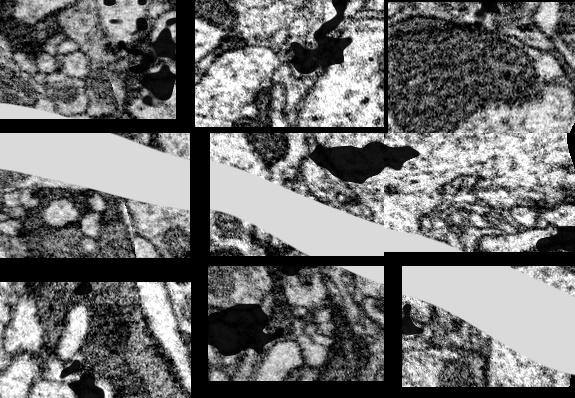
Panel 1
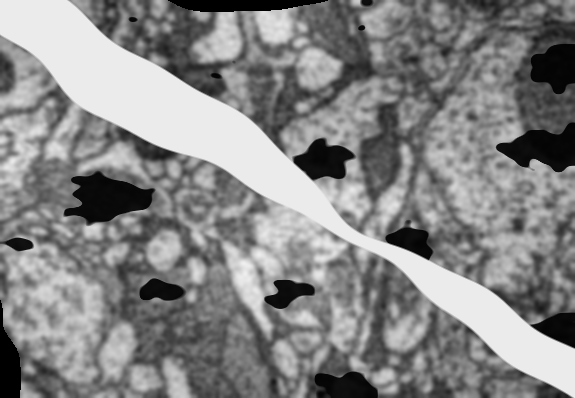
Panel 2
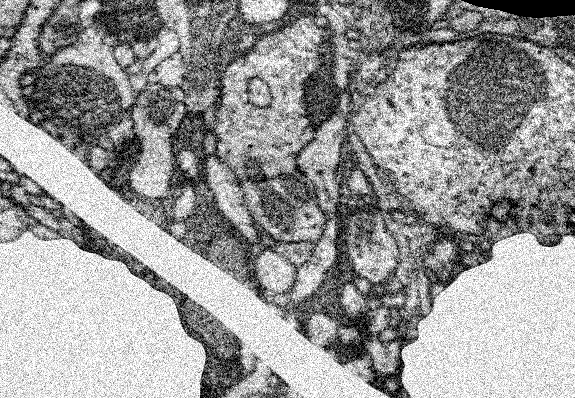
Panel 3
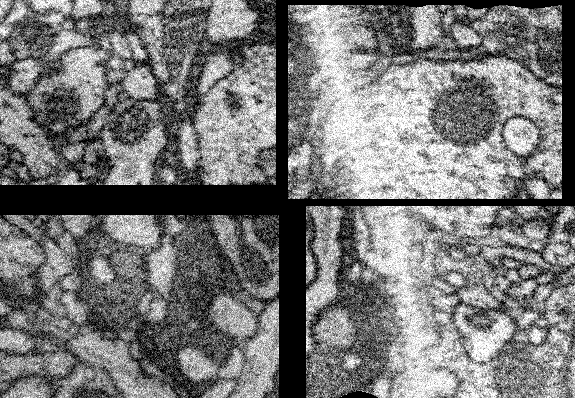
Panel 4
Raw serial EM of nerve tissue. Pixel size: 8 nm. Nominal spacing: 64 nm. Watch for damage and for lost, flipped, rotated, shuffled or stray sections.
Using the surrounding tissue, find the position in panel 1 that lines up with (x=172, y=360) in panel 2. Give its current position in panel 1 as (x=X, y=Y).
(x=72, y=352)

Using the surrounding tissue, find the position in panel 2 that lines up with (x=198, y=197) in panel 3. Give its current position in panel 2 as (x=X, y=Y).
(x=212, y=275)

